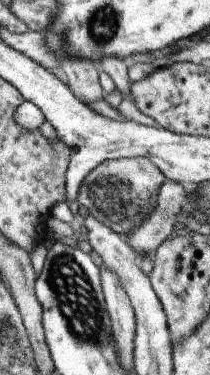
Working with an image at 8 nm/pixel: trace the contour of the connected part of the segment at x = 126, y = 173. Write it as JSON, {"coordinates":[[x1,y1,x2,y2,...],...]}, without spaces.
{"coordinates":[[147,157,110,159,87,175,79,187,77,201,115,233,129,235,155,209,159,189,165,179,164,173]]}

